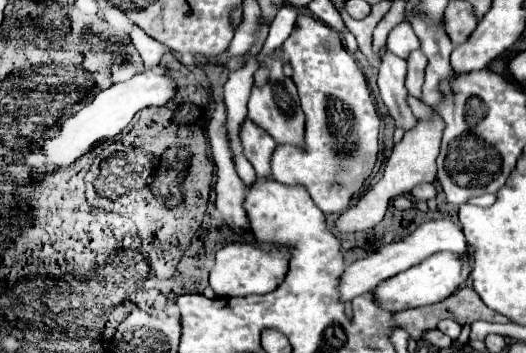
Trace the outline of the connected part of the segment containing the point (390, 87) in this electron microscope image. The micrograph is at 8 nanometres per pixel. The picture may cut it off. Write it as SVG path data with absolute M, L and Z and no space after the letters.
M386 50L380 62L380 70L378 70L380 98L388 106L390 114L394 116L396 126L410 130L416 124L416 118L410 114L410 108L406 104L408 92L404 88L404 78L406 78L406 60Z

